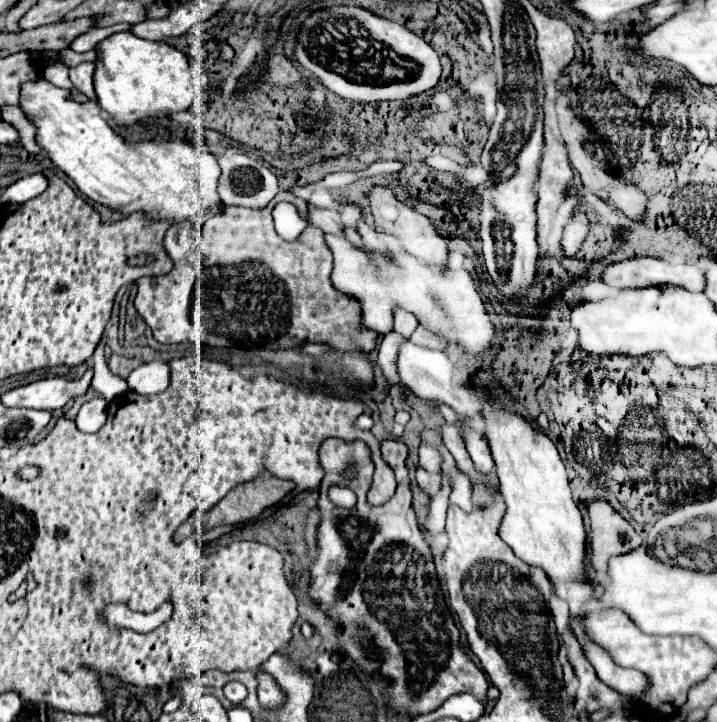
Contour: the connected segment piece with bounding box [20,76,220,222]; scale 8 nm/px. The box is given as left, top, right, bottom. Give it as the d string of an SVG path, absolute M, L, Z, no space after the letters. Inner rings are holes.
M36 76L36 80L30 80L24 84L24 88L20 88L20 108L28 122L32 122L36 128L36 144L48 152L50 162L58 170L72 178L82 194L124 214L144 210L150 218L168 218L172 222L196 218L212 204L220 202L216 192L220 168L204 146L194 146L184 140L126 140L124 136L116 134L106 120L100 118L100 108L94 102L76 102L70 98L70 94L70 90L50 84L44 76Z

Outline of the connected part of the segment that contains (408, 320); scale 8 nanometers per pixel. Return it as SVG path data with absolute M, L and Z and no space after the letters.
M396 310L394 312L396 316L394 316L394 330L396 332L400 332L400 334L404 334L406 338L416 330L416 326L418 326L418 320L410 314L410 312L406 312L406 310Z

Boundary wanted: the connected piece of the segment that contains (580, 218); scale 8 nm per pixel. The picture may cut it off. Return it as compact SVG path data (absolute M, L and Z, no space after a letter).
M584 212L574 214L568 220L568 224L564 226L564 234L562 234L562 248L564 248L566 256L572 256L572 254L576 254L580 250L580 244L586 238L586 232L588 232L586 214Z

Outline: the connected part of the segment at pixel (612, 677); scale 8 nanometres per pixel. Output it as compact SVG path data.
M576 628L576 636L580 638L580 642L584 646L584 652L588 652L588 660L592 662L596 674L606 684L610 684L614 690L618 690L622 694L626 692L630 696L638 696L638 692L644 690L644 686L648 684L644 674L640 674L638 670L632 670L632 668L622 668L622 666L614 664L612 658L602 648L598 648L596 644L592 644L584 638L580 628Z

